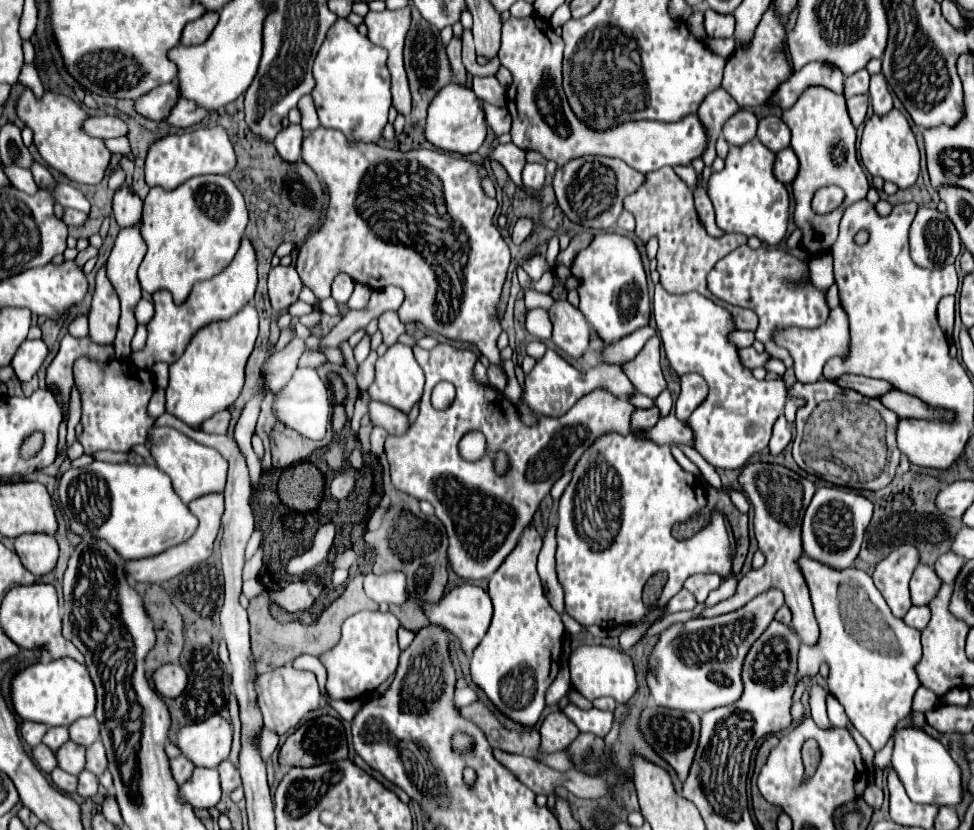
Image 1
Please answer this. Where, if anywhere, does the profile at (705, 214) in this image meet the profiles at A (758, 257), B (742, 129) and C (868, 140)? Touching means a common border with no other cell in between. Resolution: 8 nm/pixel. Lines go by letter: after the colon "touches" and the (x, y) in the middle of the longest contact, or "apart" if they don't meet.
A: apart
B: apart
C: apart

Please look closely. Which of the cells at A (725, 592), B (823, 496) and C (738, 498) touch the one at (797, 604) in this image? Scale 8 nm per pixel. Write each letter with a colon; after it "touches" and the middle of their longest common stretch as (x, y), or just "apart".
A: touches (725, 599)
B: touches (803, 520)
C: touches (746, 497)

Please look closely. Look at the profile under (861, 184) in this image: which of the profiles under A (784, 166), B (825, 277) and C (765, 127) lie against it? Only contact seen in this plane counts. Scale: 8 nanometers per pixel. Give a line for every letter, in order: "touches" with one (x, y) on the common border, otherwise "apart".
A: touches (798, 162)
B: touches (820, 252)
C: touches (788, 130)

